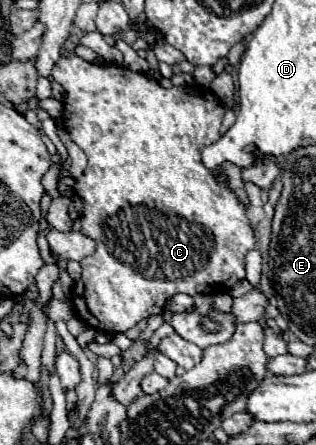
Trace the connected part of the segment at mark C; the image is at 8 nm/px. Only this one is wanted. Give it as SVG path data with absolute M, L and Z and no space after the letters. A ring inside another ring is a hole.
M70 54L68 58L60 58L60 62L52 70L52 78L64 86L64 112L66 112L66 118L70 118L66 122L68 132L70 132L72 140L88 156L88 168L76 180L76 192L84 200L82 234L96 240L96 252L80 260L82 276L80 276L80 282L76 282L74 290L72 290L72 302L74 302L74 308L76 308L76 314L80 316L80 320L84 320L88 326L92 326L100 332L118 334L118 332L130 330L140 320L144 320L152 314L162 314L166 302L178 292L184 292L190 296L196 296L198 292L212 292L212 294L218 292L220 294L220 290L230 290L236 282L244 280L244 256L248 250L252 250L256 246L254 228L250 226L250 220L246 216L246 206L238 200L238 196L232 192L228 182L218 182L216 174L212 170L208 170L200 158L202 148L208 144L214 144L220 138L220 124L222 124L224 112L226 112L222 102L210 90L202 90L198 86L162 88L154 78L148 78L142 72L126 70L126 68L120 68L114 64L92 64L92 62L82 60L76 54Z

